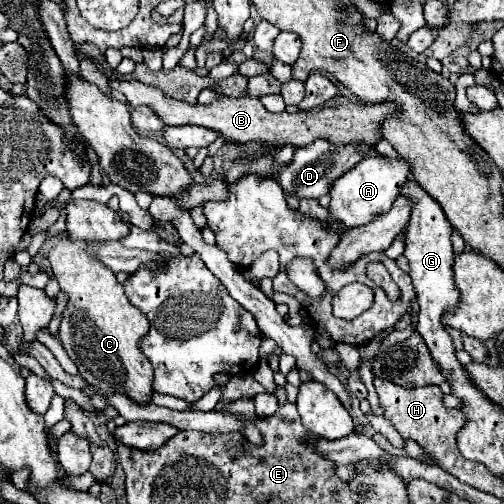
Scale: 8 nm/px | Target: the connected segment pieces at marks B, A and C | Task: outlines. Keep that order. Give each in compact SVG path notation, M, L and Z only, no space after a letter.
M110 82L114 90L120 90L130 106L150 106L166 126L184 126L184 124L194 124L194 126L204 126L214 132L218 132L226 142L234 144L246 144L246 142L262 142L272 148L282 148L286 144L292 144L294 148L300 148L304 144L310 144L316 138L326 138L332 140L334 144L348 144L348 142L368 142L376 144L380 138L380 120L392 112L388 104L358 104L346 96L334 96L330 98L324 106L312 108L312 110L300 110L296 114L280 112L272 114L264 108L260 98L220 98L214 100L212 104L206 106L192 106L188 102L180 102L174 98L164 96L158 88L146 86L142 82Z
M374 156L360 160L352 170L340 176L330 188L330 220L340 222L344 228L356 228L372 222L376 216L388 212L394 200L402 194L406 180L412 178L412 166L404 158Z
M84 242L56 244L50 254L50 266L68 294L68 306L62 312L60 340L68 356L78 366L80 376L104 394L126 394L136 404L150 404L152 398L152 364L140 352L140 340L150 330L146 316L132 308L122 284L112 270L104 268L84 248Z

